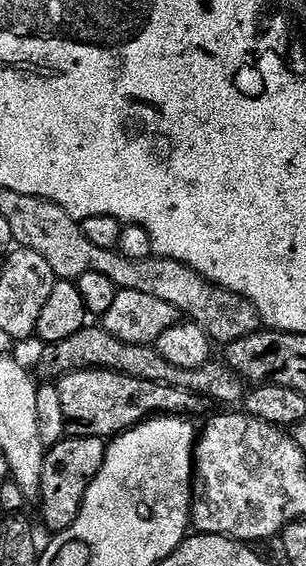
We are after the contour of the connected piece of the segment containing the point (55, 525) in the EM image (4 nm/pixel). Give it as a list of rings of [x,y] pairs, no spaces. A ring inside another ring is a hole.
[[[68,435],[46,449],[38,499],[43,502],[43,524],[48,533],[63,532],[77,522],[85,494],[105,462],[107,446],[108,441],[102,436]]]

